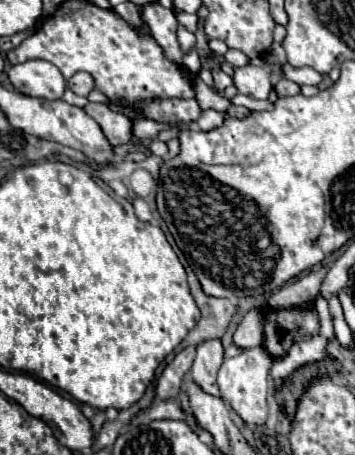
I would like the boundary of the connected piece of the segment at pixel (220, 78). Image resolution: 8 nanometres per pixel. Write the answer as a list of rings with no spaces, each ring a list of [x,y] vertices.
[[[220,66],[212,68],[212,76],[214,76],[214,82],[216,82],[216,88],[218,88],[220,92],[224,92],[224,88],[232,84],[232,78],[230,78],[228,74],[224,74],[224,72],[220,70]]]

